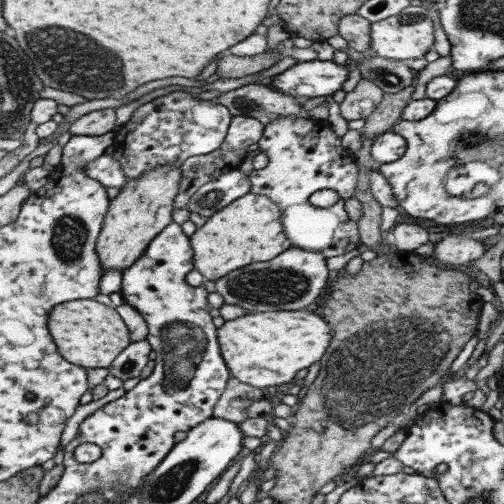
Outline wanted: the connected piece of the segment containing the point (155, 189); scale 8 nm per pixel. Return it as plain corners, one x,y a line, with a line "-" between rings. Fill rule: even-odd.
155,166
147,172
143,172
139,178
129,178
123,188
119,188
115,198
108,202
105,216
101,225
101,230
95,241
95,254
99,258
99,266
102,270
119,270
122,272
129,268
145,250
149,241
153,239
165,225
171,223
171,211
173,210
173,197
179,188
181,181
180,166

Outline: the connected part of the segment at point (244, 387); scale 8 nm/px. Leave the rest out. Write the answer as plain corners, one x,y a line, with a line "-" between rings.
231,378
212,408
212,416
238,423
247,418
245,408
261,398
259,389

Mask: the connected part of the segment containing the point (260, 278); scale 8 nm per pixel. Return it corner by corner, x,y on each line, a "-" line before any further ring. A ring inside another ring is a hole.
290,246
271,260
247,264
236,268
214,281
215,292
223,298
223,304
233,304
241,308
245,314
261,313
267,311
297,311
304,309
317,298
321,288
327,284
327,277
332,273
325,266
325,258
319,252
309,252

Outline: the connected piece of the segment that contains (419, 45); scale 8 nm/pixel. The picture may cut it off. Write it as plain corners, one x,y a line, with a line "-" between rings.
417,3
406,6
395,16
371,22
369,26
368,48
373,49
381,57
407,63
409,59
423,57
426,52
433,49
432,44
433,24
427,17
427,10

